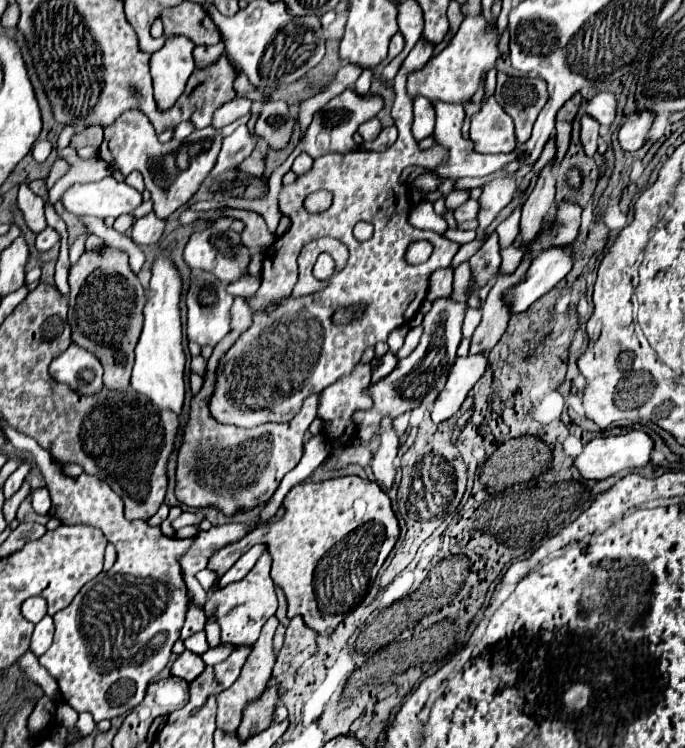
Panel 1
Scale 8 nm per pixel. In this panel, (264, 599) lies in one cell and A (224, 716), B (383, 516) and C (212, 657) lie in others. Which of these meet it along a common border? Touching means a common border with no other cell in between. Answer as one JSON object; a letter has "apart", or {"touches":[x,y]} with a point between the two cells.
{"A":{"touches":[261,628]},"B":{"touches":[270,568]},"C":{"touches":[228,642]}}

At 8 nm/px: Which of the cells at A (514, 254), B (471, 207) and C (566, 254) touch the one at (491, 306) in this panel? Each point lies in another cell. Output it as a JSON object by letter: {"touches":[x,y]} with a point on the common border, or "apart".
{"A":{"touches":[516,268]},"B":"apart","C":{"touches":[516,284]}}

